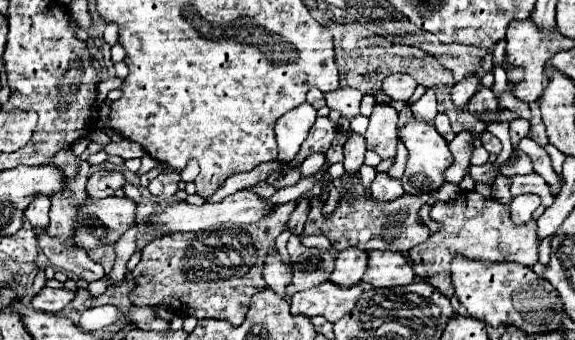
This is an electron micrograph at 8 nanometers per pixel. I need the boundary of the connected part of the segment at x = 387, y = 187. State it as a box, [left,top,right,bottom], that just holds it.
[372,174,404,202]

